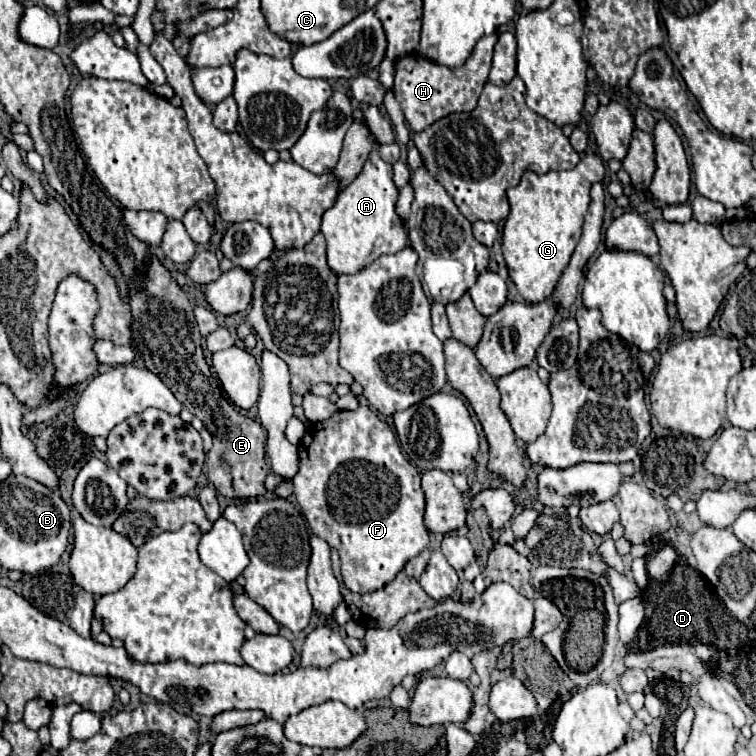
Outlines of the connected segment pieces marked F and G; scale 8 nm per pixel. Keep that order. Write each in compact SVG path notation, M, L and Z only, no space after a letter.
M359 404L357 410L337 410L329 420L323 422L315 422L307 428L301 444L299 444L299 472L293 478L293 486L295 486L295 498L313 530L313 534L317 534L319 538L323 538L331 548L337 548L339 556L341 556L341 574L343 574L343 582L351 592L375 592L381 590L385 584L389 584L407 564L407 560L411 560L413 556L421 554L427 544L429 544L429 532L423 524L423 512L425 512L425 494L421 490L421 474L419 470L401 454L399 442L395 438L393 428L381 420L369 406Z
M589 152L573 170L549 170L541 176L525 172L521 182L507 190L511 212L503 228L503 256L509 268L509 278L527 302L537 304L553 294L555 284L581 238L591 184L601 182L603 176L603 160Z

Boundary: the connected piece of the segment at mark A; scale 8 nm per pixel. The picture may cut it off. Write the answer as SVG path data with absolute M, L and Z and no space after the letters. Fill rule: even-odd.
M373 150L361 174L339 192L337 202L323 214L319 232L325 236L327 264L335 274L355 274L379 256L399 252L407 246L407 232L395 214L399 190L395 188L391 174L391 166Z

